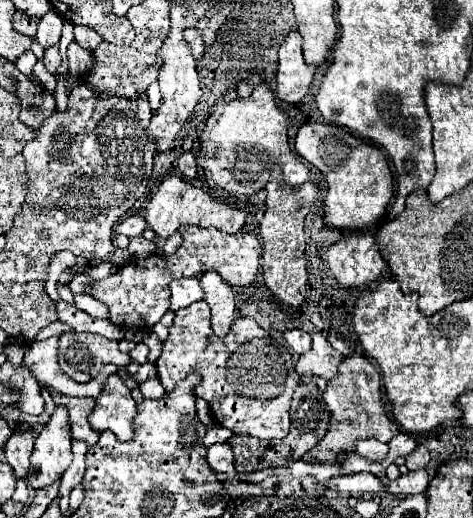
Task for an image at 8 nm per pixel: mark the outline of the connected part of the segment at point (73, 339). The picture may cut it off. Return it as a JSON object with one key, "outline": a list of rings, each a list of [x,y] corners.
{"outline":[[[66,332],[58,344],[60,370],[74,382],[90,382],[98,376],[102,366],[128,366],[130,354],[118,350],[118,342],[90,332]]]}

